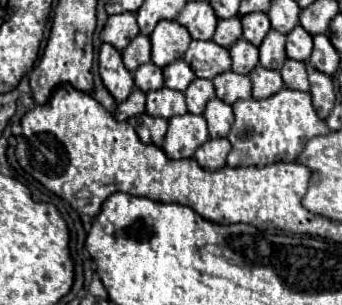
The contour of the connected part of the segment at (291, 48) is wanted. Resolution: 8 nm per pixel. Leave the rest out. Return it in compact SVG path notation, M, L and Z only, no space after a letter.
M298 24L298 26L288 34L286 54L288 54L288 58L292 58L292 60L302 60L302 62L306 62L306 60L310 58L310 52L312 52L312 36Z

